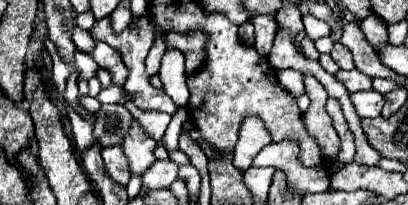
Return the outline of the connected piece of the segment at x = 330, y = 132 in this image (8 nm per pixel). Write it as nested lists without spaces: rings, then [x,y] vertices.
[[[305,77],[305,87],[307,87],[307,95],[311,99],[311,105],[303,113],[301,119],[303,119],[309,135],[313,135],[313,139],[317,141],[325,163],[333,163],[333,159],[337,157],[337,153],[341,149],[341,143],[331,125],[331,117],[325,111],[327,91],[313,77]]]

